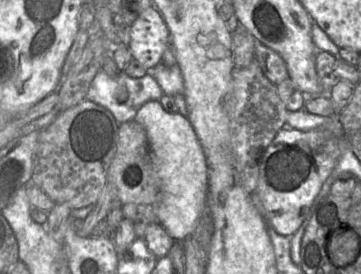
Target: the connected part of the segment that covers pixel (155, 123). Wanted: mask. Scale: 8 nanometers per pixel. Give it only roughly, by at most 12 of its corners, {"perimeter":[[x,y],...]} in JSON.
{"perimeter":[[158,100],[134,118],[159,181],[157,221],[175,241],[206,207],[207,160],[187,117]]}

